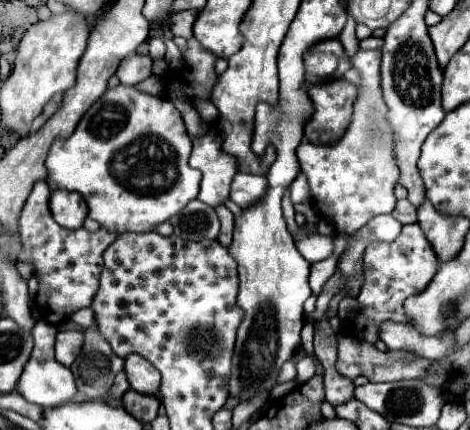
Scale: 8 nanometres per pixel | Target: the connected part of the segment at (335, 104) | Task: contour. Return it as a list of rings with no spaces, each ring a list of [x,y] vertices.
[[[332,79],[306,87],[306,93],[314,105],[314,113],[306,121],[304,137],[320,145],[336,143],[348,127],[356,87],[346,79]]]

